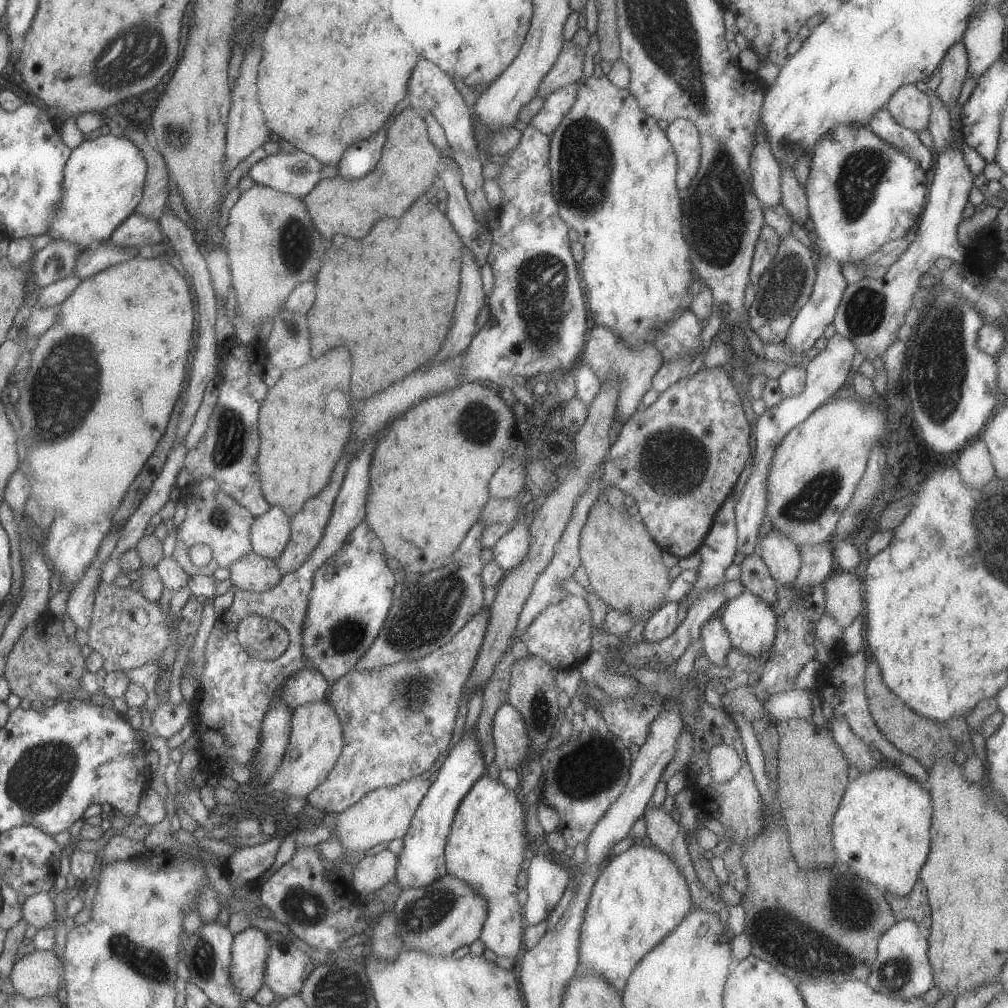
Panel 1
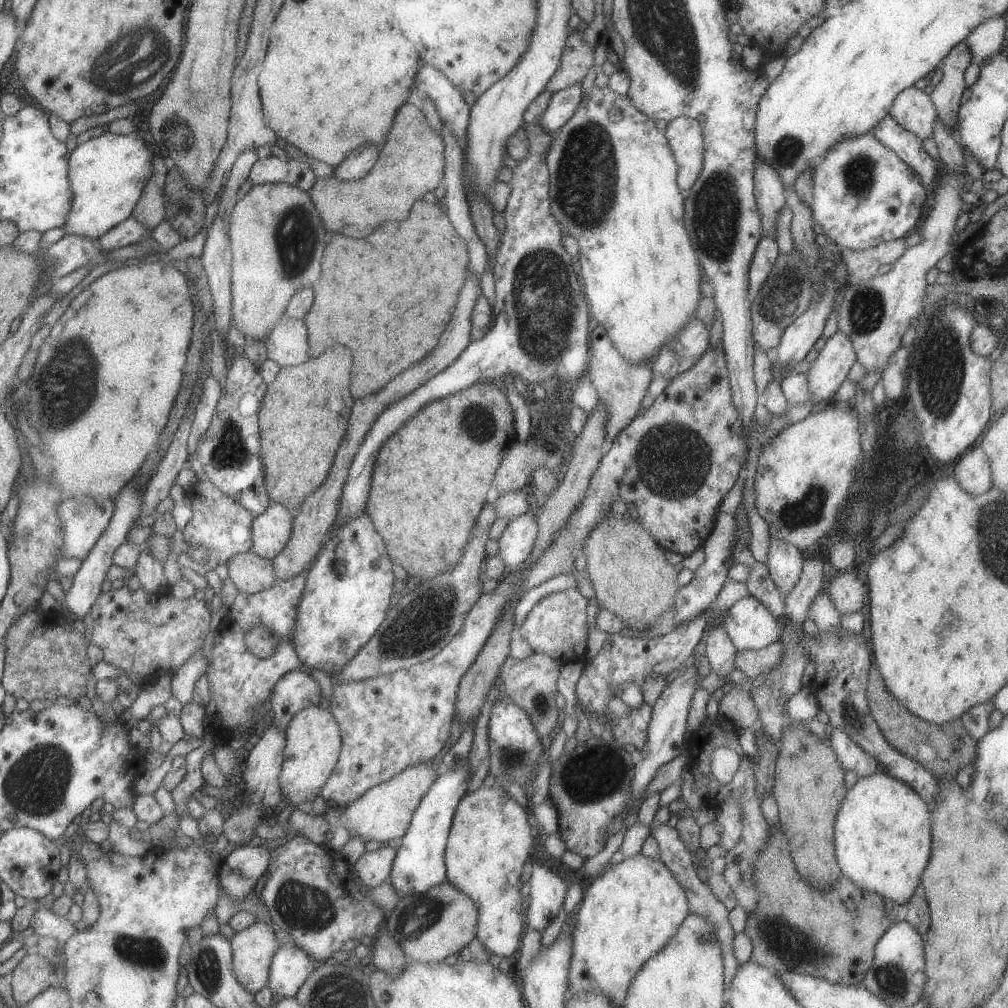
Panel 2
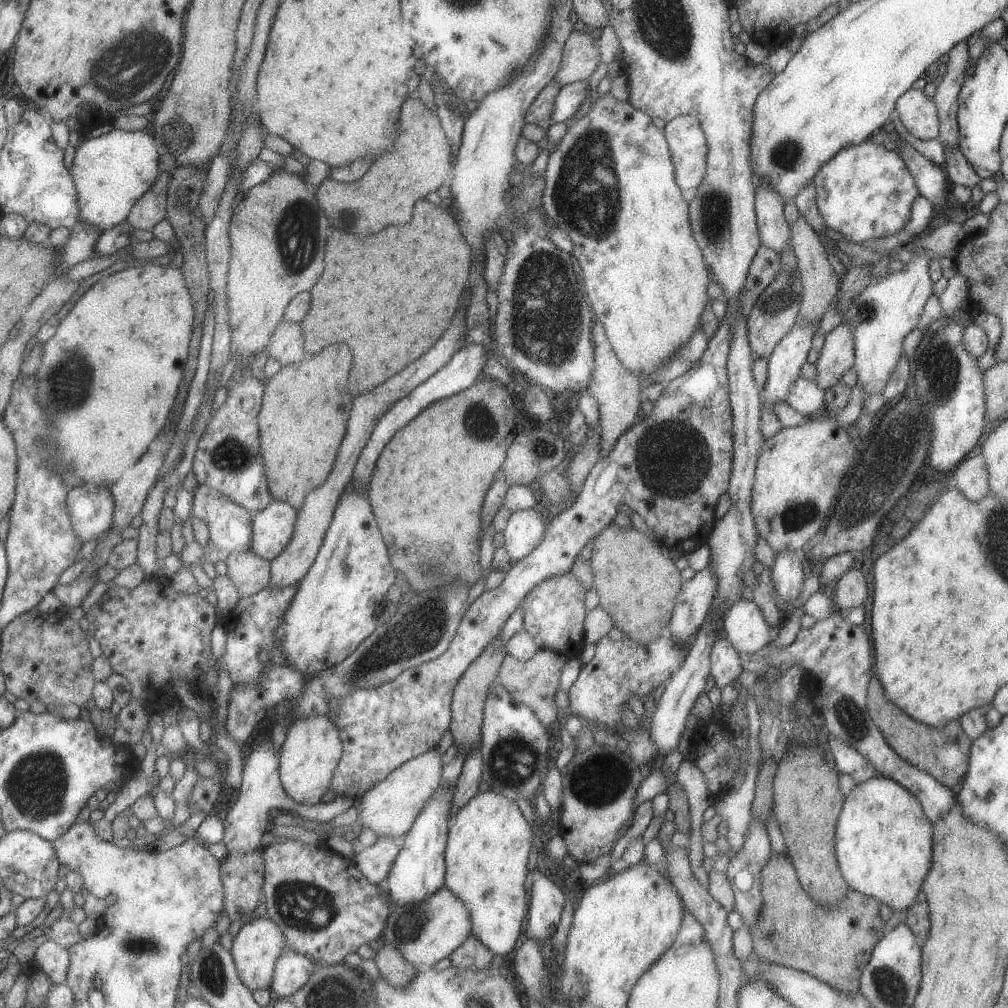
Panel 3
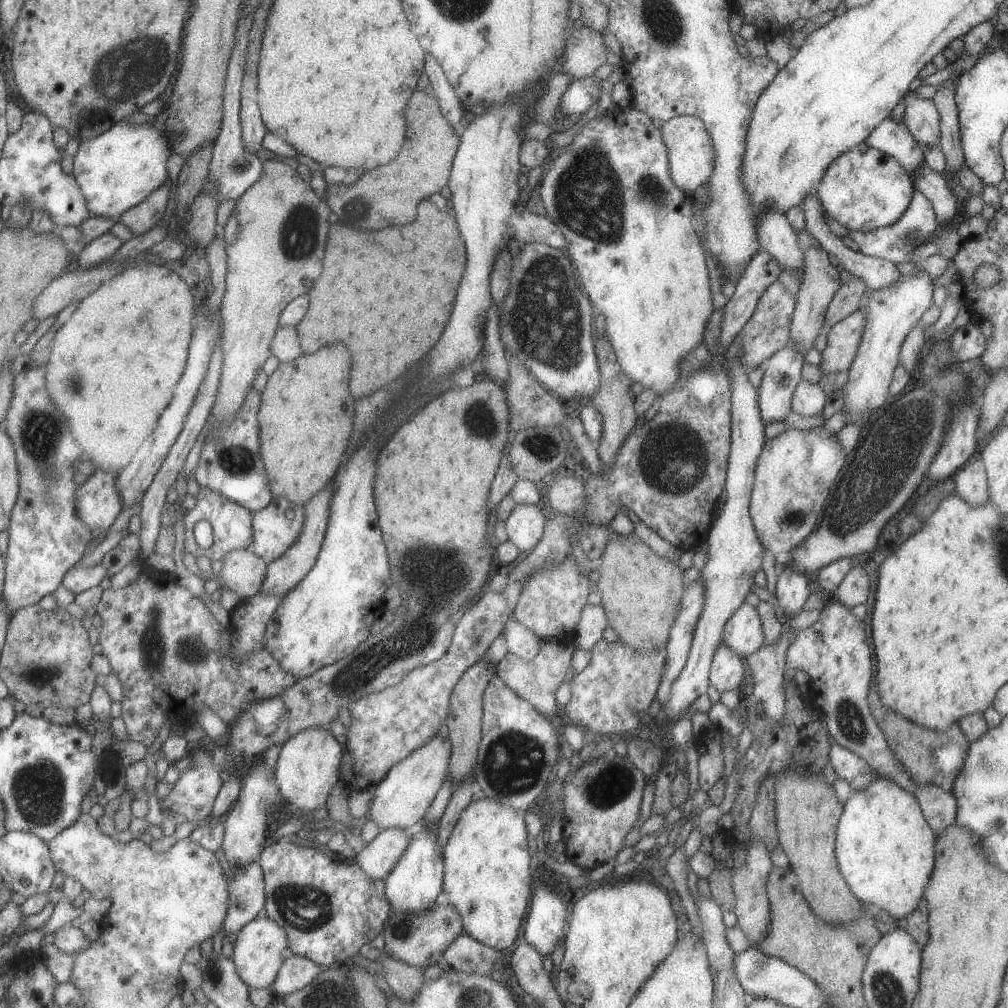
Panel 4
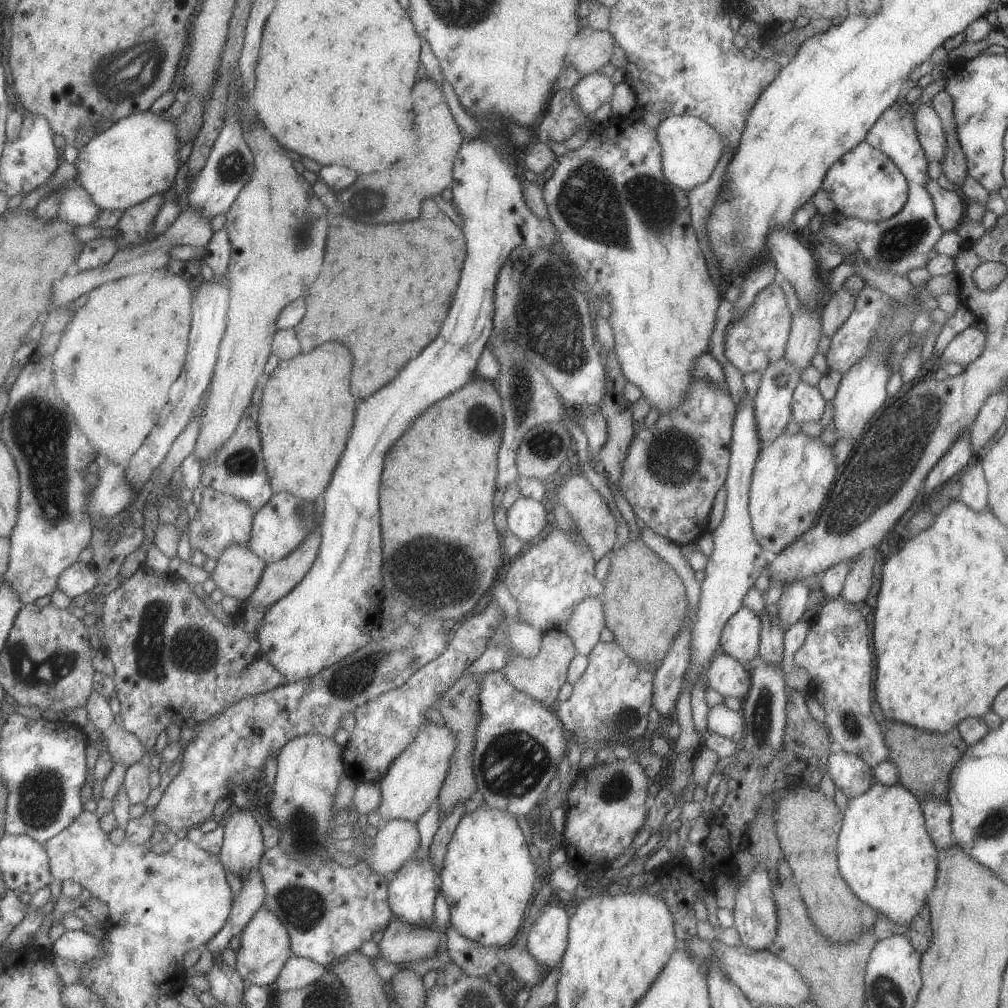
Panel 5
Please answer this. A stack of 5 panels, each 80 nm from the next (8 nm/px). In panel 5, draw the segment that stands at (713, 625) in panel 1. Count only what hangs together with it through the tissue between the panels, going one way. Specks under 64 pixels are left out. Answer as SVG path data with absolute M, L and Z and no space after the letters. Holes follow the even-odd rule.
M717 652L711 658L705 684L723 698L733 697L743 702L750 687L749 677L748 668L739 664L732 656Z

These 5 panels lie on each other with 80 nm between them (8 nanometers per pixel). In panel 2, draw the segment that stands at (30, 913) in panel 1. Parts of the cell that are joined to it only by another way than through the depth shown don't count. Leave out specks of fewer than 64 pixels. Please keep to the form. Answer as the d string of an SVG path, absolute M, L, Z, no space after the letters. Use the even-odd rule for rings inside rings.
M39 900L36 905L36 910L30 920L30 926L33 928L35 935L39 937L51 937L61 945L66 940L69 940L77 931L73 927L73 923L68 921L65 916L60 917L55 915L51 911L51 908L45 908L42 900Z

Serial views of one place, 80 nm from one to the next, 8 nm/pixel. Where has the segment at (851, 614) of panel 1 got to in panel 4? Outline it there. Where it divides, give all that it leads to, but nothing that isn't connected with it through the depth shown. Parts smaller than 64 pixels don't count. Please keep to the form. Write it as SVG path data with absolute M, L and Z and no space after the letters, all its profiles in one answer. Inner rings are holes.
M855 562L845 574L837 589L837 600L848 609L864 604L867 598L869 578L867 572L861 566L855 566Z

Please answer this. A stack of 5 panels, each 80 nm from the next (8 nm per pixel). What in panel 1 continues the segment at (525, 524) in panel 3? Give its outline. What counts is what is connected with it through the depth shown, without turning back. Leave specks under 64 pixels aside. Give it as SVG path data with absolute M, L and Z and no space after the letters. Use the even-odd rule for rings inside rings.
M523 520L517 521L510 530L492 546L492 559L504 570L510 571L527 554L530 532Z

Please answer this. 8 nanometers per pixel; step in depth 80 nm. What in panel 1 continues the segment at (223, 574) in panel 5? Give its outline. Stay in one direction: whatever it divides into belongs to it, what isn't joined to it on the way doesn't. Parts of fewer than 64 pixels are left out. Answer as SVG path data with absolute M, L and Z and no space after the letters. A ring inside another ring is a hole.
M253 552L236 558L229 566L229 579L237 589L262 593L273 588L283 576L274 560Z

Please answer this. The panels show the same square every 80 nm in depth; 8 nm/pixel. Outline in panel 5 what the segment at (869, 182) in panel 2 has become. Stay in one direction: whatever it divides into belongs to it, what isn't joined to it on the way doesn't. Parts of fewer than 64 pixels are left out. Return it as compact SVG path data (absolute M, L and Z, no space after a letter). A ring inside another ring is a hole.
M866 139L833 162L823 177L822 188L829 192L834 212L862 221L875 222L897 214L908 197L908 186L901 171L883 152L867 144Z

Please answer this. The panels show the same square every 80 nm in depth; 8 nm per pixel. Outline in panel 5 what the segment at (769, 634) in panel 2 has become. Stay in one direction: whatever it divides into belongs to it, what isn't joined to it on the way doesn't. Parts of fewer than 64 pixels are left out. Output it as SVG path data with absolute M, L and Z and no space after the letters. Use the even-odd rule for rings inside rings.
M739 607L723 625L719 637L719 652L732 656L739 664L749 667L758 654L760 620L747 607Z

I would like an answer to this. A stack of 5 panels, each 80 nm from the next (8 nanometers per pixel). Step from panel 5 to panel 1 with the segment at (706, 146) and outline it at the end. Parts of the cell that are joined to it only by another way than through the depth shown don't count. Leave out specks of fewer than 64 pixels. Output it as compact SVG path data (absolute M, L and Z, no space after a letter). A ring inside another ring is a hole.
M679 117L668 124L665 132L676 156L676 187L685 189L699 170L700 138L698 130L689 119Z

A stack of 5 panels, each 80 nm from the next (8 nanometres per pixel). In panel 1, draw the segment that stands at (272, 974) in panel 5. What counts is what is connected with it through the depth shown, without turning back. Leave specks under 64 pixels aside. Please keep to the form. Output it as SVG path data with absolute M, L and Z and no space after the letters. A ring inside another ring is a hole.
M249 926L232 936L230 977L236 991L247 1000L264 985L268 948L268 936L255 927Z

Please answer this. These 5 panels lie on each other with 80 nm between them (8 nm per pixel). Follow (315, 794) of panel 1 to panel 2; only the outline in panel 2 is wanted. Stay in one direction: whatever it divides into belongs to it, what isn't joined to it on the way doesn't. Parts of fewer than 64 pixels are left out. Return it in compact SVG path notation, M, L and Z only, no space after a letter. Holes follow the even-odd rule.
M722 344L718 347L710 346L689 370L669 380L663 392L656 394L652 403L645 410L640 410L637 416L616 434L606 446L598 467L591 475L581 502L553 535L548 550L541 552L522 571L517 571L516 568L508 571L498 580L493 591L481 593L464 616L461 628L455 632L449 644L433 658L409 668L372 679L333 684L329 711L338 724L342 743L337 762L326 783L319 789L318 796L327 800L327 804L333 808L335 805L345 808L369 788L389 780L405 767L431 760L441 750L450 735L459 681L477 658L502 612L510 601L519 599L530 588L535 588L541 582L559 574L571 574L574 560L584 548L586 536L610 513L609 506L613 500L621 500L626 505L631 502L638 511L640 524L649 531L657 544L665 551L673 551L684 557L701 547L710 535L718 506L738 476L742 475L741 466L745 463L746 456L744 429L732 403Z

